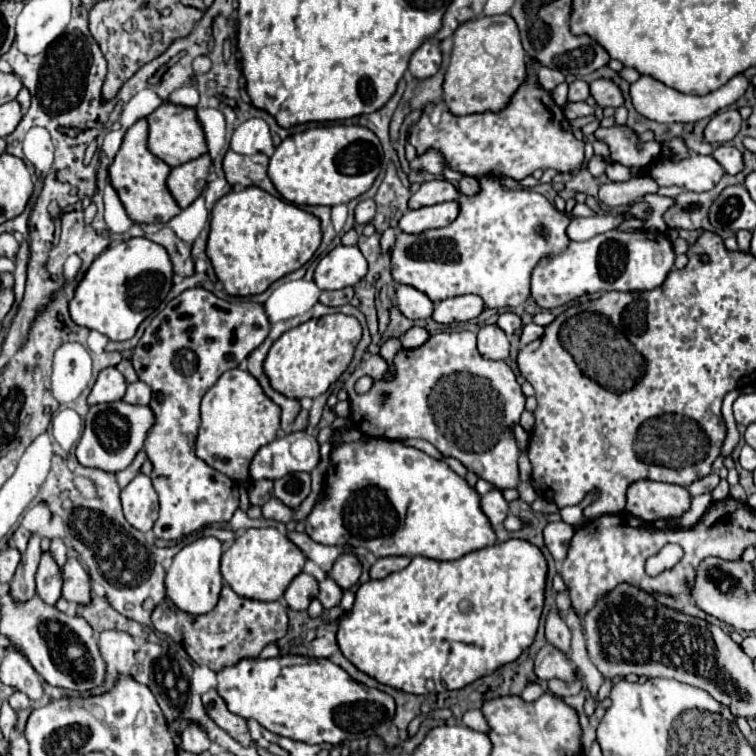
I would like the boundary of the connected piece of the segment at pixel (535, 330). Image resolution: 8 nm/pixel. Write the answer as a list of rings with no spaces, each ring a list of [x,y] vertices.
[[[528,323],[524,329],[522,329],[522,335],[520,335],[520,345],[528,345],[530,341],[536,341],[540,339],[544,333],[544,327],[538,327],[534,323]]]

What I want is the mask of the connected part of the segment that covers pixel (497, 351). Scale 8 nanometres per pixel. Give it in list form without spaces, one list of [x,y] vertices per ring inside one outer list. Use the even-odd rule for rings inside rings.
[[[484,325],[478,331],[478,351],[486,359],[506,359],[510,343],[498,325]]]

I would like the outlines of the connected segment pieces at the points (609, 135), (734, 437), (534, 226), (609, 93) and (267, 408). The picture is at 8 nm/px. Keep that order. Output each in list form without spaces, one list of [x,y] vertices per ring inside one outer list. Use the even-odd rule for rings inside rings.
[[[628,125],[600,127],[594,137],[608,145],[612,161],[626,167],[646,167],[660,155],[658,141],[646,141],[642,147],[638,147],[638,133]]]
[[[735,389],[729,392],[722,403],[722,416],[724,419],[724,423],[727,427],[726,438],[724,440],[724,444],[722,446],[722,452],[720,456],[714,461],[712,468],[714,470],[721,469],[724,466],[724,459],[727,456],[730,456],[740,441],[740,433],[738,431],[737,423],[734,420],[732,405],[737,397],[740,395],[740,391]]]
[[[482,177],[480,191],[476,195],[460,195],[460,213],[450,225],[430,229],[420,235],[396,235],[396,243],[392,249],[392,277],[404,285],[422,289],[422,293],[426,293],[432,301],[474,293],[480,295],[490,309],[516,307],[530,297],[532,269],[544,257],[554,257],[568,247],[568,223],[568,215],[560,213],[544,195],[532,189],[504,189],[496,177]],[[538,227],[548,229],[548,235],[540,235]]]
[[[596,79],[590,83],[590,93],[600,107],[620,107],[624,103],[620,87],[610,79]]]
[[[238,367],[226,371],[202,399],[202,425],[196,439],[196,455],[234,481],[248,479],[248,465],[256,451],[274,441],[280,429],[280,407],[270,401],[260,383]]]

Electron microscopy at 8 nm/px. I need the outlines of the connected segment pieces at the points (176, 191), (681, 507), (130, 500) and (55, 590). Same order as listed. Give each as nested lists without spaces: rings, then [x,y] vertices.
[[[204,153],[198,159],[182,163],[170,171],[168,189],[182,209],[186,209],[186,205],[190,205],[204,191],[208,183],[206,179],[210,173],[210,165],[212,159],[208,153]]]
[[[636,481],[628,489],[626,511],[644,523],[654,523],[658,519],[674,519],[690,509],[690,493],[680,485],[656,483],[656,481]]]
[[[138,473],[128,487],[122,489],[122,507],[124,517],[138,531],[146,533],[152,529],[154,521],[158,519],[158,495],[148,475]]]
[[[50,551],[42,553],[38,571],[36,571],[36,593],[48,603],[54,605],[62,595],[62,573]]]

